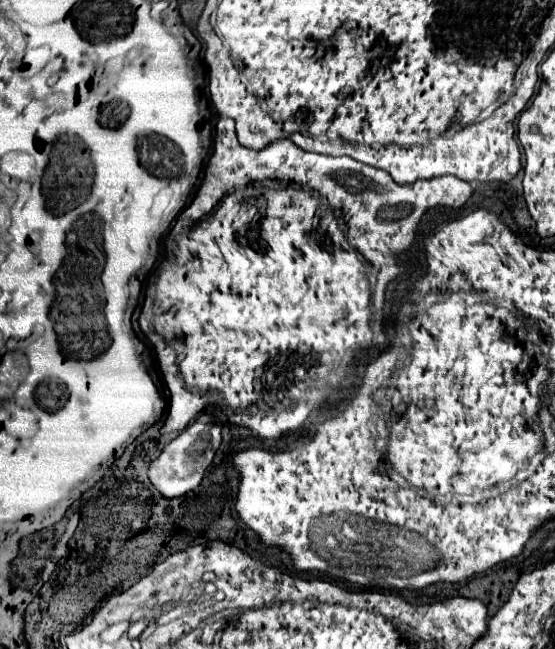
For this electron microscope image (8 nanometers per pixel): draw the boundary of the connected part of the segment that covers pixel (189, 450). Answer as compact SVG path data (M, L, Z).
M208 415L198 417L196 423L192 423L188 429L184 429L172 443L168 443L164 447L160 457L150 463L150 483L166 499L186 495L188 491L196 489L202 483L204 471L212 463L214 453L220 447L220 441L222 441L220 439L220 427L212 421L212 417L208 417Z

